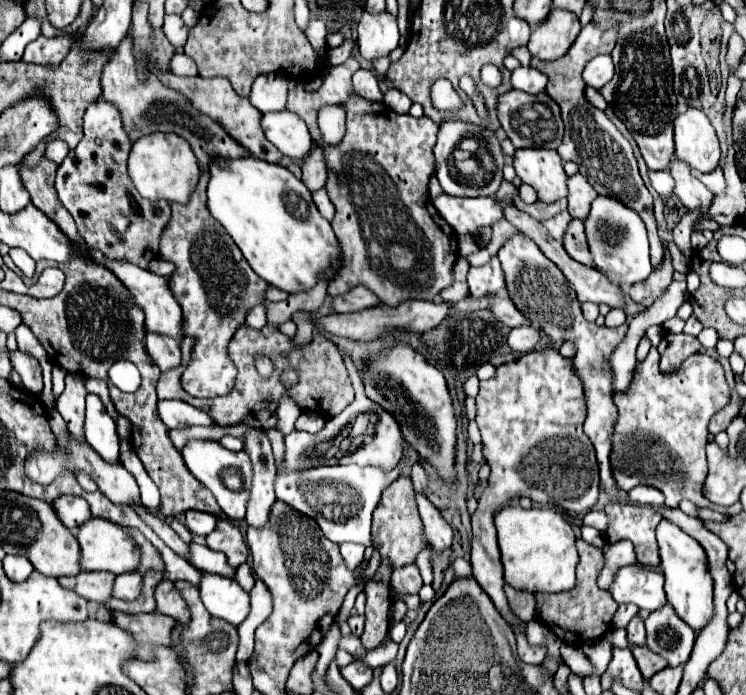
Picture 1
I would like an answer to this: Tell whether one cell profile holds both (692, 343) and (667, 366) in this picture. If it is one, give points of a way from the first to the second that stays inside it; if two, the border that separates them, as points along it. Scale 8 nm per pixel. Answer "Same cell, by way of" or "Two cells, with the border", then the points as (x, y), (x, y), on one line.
Same cell, by way of (679, 357)

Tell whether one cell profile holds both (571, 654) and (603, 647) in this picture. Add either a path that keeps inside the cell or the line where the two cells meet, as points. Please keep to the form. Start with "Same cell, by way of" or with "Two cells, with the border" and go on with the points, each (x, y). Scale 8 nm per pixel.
Two cells, with the border (582, 645), (582, 650), (585, 652), (585, 655), (589, 658), (590, 664), (593, 664), (594, 676)

